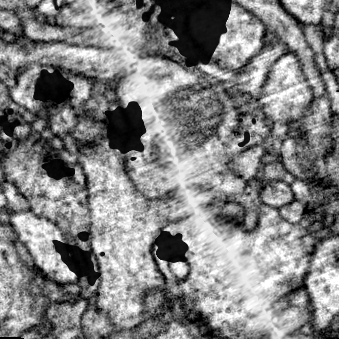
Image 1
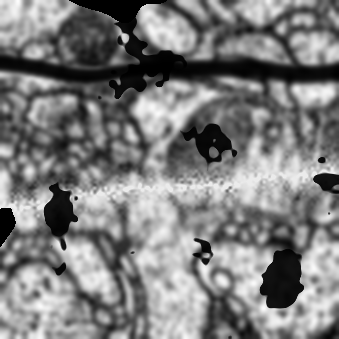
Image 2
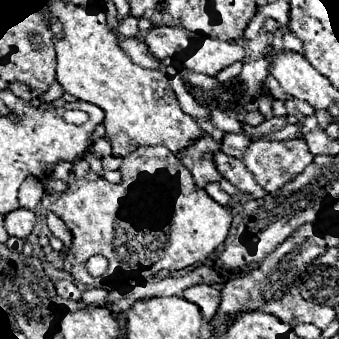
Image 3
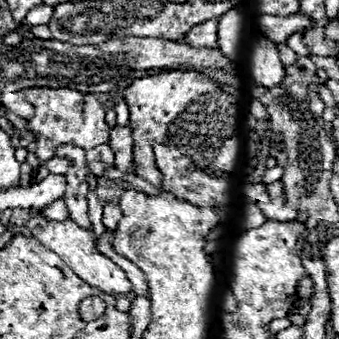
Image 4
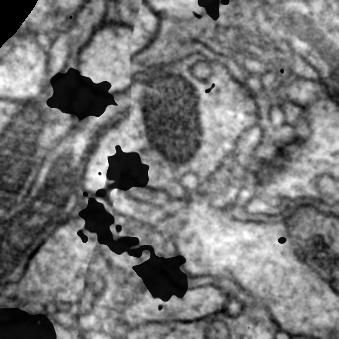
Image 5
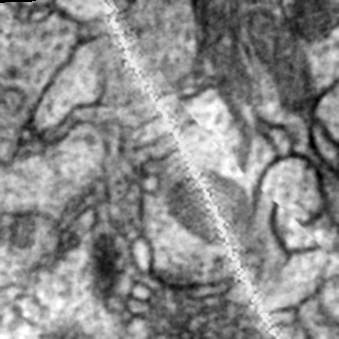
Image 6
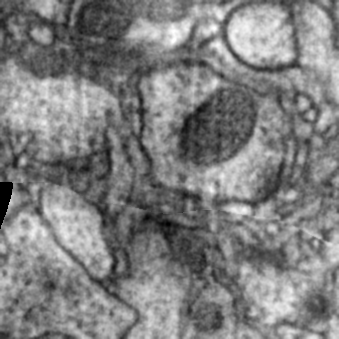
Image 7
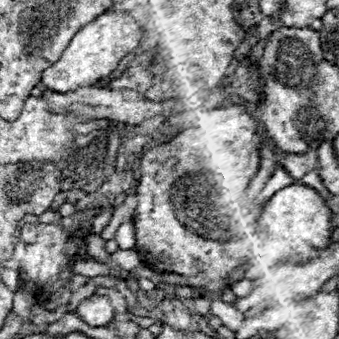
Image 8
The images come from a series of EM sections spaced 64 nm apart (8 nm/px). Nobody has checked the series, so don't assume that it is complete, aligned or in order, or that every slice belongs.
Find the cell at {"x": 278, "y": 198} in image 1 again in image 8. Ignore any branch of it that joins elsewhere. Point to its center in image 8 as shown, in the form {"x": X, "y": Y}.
{"x": 96, "y": 311}

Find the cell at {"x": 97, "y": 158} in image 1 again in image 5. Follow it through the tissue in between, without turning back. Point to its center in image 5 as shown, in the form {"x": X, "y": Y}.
{"x": 260, "y": 258}

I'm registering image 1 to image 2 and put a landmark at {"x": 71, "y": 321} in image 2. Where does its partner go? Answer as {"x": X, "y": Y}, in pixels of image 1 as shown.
{"x": 24, "y": 293}

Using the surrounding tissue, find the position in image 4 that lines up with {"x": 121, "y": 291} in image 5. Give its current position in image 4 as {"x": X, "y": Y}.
{"x": 46, "y": 202}

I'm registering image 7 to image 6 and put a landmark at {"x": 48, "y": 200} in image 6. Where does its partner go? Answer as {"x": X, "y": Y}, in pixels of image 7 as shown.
{"x": 183, "y": 286}

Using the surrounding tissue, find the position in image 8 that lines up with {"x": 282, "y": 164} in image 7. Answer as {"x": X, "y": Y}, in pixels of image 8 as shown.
{"x": 177, "y": 274}

